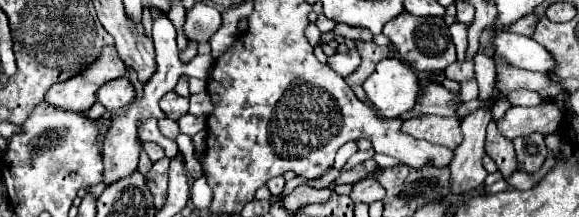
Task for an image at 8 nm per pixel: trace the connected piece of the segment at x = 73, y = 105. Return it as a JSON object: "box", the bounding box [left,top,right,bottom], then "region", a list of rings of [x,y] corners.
{"box":[45,46,127,112],"region":[[[105,46],[101,56],[91,62],[81,74],[51,86],[45,100],[55,106],[65,106],[65,110],[85,112],[97,100],[97,90],[105,82],[121,76],[127,76],[127,66],[123,64],[113,46]]]}

